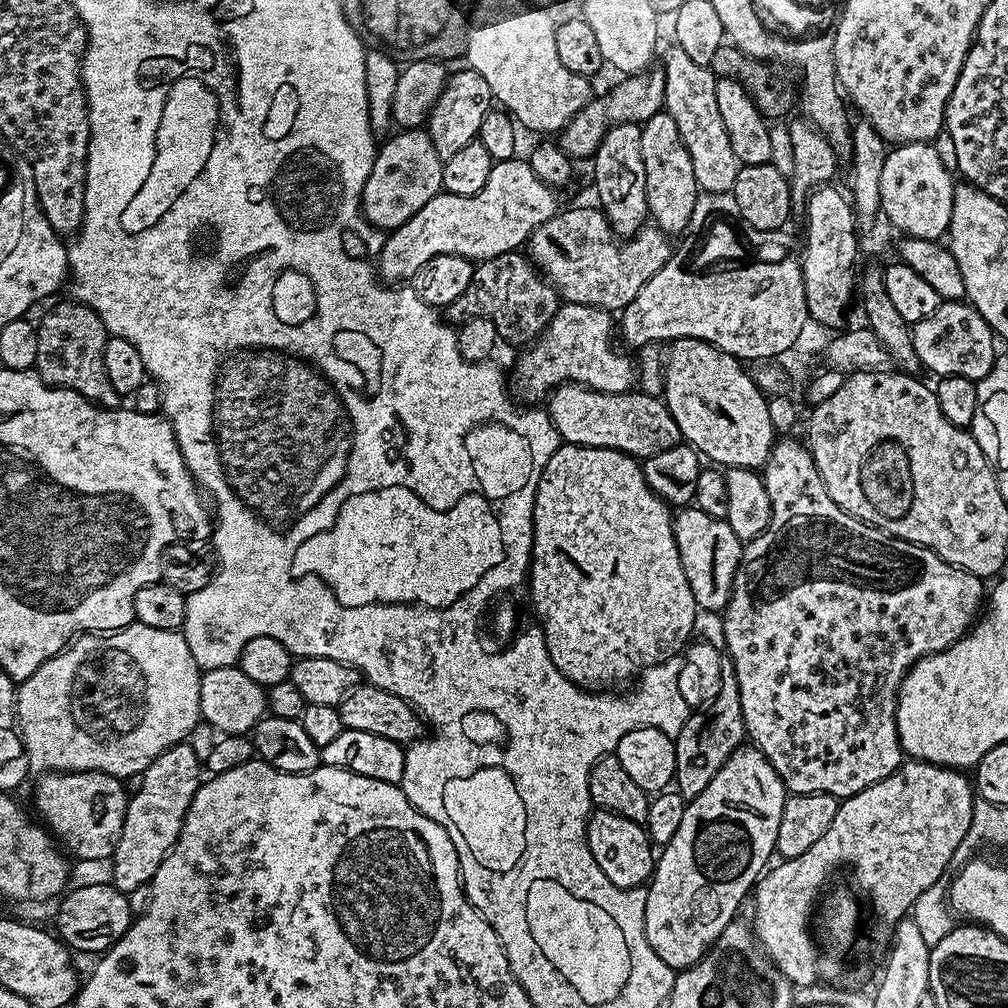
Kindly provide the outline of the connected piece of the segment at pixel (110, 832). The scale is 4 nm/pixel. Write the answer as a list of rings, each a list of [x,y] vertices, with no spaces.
[[[50,772],[37,780],[40,780],[36,784],[39,819],[53,837],[80,860],[107,861],[111,858],[126,822],[130,792],[124,789],[125,781],[105,772]]]

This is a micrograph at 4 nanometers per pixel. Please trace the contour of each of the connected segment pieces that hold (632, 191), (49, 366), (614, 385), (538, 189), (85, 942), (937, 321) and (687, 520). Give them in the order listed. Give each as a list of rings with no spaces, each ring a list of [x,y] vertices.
[[[616,124],[604,132],[602,142],[591,157],[592,180],[596,183],[598,207],[617,237],[633,236],[649,219],[646,202],[646,165],[642,163],[641,125]]]
[[[67,302],[56,304],[41,320],[38,320],[38,358],[35,371],[39,372],[46,383],[56,388],[69,388],[92,404],[102,408],[119,408],[122,398],[110,386],[110,377],[106,375],[104,351],[108,341],[108,331],[104,329],[102,318],[94,314],[84,304]]]
[[[561,303],[544,333],[536,337],[531,347],[521,351],[524,353],[516,369],[510,372],[510,388],[515,399],[520,402],[540,402],[553,388],[569,382],[599,392],[629,391],[636,378],[634,360],[627,351],[616,352],[615,343],[614,316],[609,309]]]
[[[513,158],[510,160],[495,161],[490,170],[490,178],[486,178],[486,186],[482,186],[482,190],[478,190],[478,194],[473,196],[459,196],[458,194],[450,194],[449,192],[441,191],[434,198],[430,198],[430,202],[426,202],[426,206],[422,206],[422,210],[418,210],[418,214],[414,214],[414,218],[407,220],[402,226],[391,229],[387,233],[388,241],[385,242],[381,248],[378,248],[378,256],[380,252],[380,264],[378,260],[378,276],[384,282],[408,282],[411,281],[412,276],[421,268],[426,266],[426,262],[430,262],[430,258],[434,258],[438,254],[454,254],[461,256],[473,262],[482,260],[489,260],[490,258],[498,258],[498,254],[506,254],[507,252],[517,251],[521,246],[527,245],[528,238],[534,230],[538,230],[538,226],[542,226],[542,222],[549,220],[558,210],[556,204],[557,193],[554,191],[551,184],[543,184],[539,178],[534,174],[534,170],[530,170],[527,159]]]
[[[108,882],[84,884],[81,888],[74,888],[59,901],[61,904],[56,912],[55,931],[69,949],[77,953],[80,951],[103,954],[119,942],[122,934],[126,934],[126,930],[133,922],[134,913],[128,904],[128,897]]]
[[[949,300],[940,303],[925,320],[911,325],[914,350],[921,365],[933,372],[933,377],[961,376],[971,380],[981,380],[990,374],[998,355],[997,337],[992,327],[978,314],[978,310],[967,302]]]
[[[684,506],[675,513],[672,521],[674,542],[678,546],[678,558],[682,558],[682,570],[694,594],[697,609],[719,613],[728,605],[732,593],[734,574],[740,565],[742,541],[734,530],[730,530],[727,520],[710,518],[702,509]]]

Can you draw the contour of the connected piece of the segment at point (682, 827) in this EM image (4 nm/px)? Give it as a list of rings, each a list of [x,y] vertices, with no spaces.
[[[742,746],[724,763],[722,770],[710,778],[710,786],[706,786],[698,798],[685,803],[678,831],[668,844],[659,849],[652,878],[646,885],[646,942],[650,942],[654,954],[658,954],[666,966],[683,970],[697,964],[720,937],[724,927],[737,919],[740,903],[743,900],[745,903],[756,881],[773,859],[785,799],[786,789],[774,766],[770,766],[768,759],[756,747]]]

